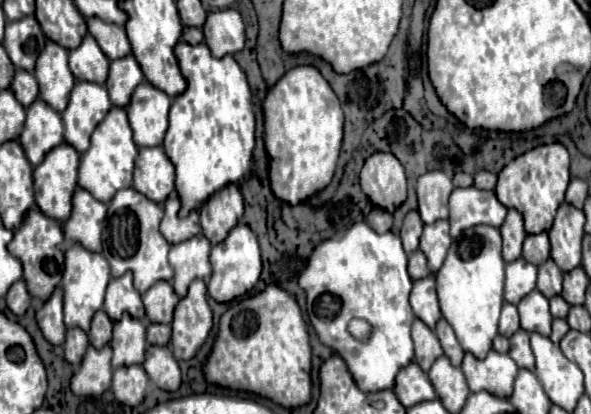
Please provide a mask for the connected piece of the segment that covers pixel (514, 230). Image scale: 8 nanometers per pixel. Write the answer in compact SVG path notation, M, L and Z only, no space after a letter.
M510 208L504 224L500 226L500 232L502 232L502 240L504 240L504 248L502 248L504 260L512 262L512 260L520 258L522 256L522 242L526 238L526 230L524 230L524 222L522 222L520 212Z

